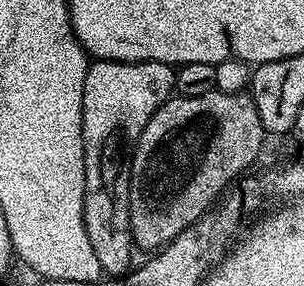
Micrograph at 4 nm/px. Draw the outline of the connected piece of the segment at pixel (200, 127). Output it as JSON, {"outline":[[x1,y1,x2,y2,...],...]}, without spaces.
{"outline":[[215,89,200,93,200,97,175,94,161,103,132,148,130,232,135,248,142,250,143,247,146,253,157,252,172,242,181,231,201,219,219,202,220,196,235,180,245,176,253,168,250,166,257,161,258,154,262,151,262,142,267,142,267,139,253,98,242,91,224,92]]}

